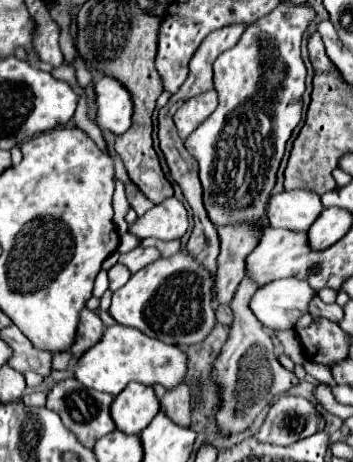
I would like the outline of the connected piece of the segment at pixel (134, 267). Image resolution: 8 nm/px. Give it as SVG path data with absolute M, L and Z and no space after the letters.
M138 246L138 248L132 250L132 252L120 254L120 264L124 264L124 266L134 274L134 272L142 270L144 266L152 264L152 262L158 260L158 258L160 258L160 252L158 252L154 246L150 246L150 248Z

